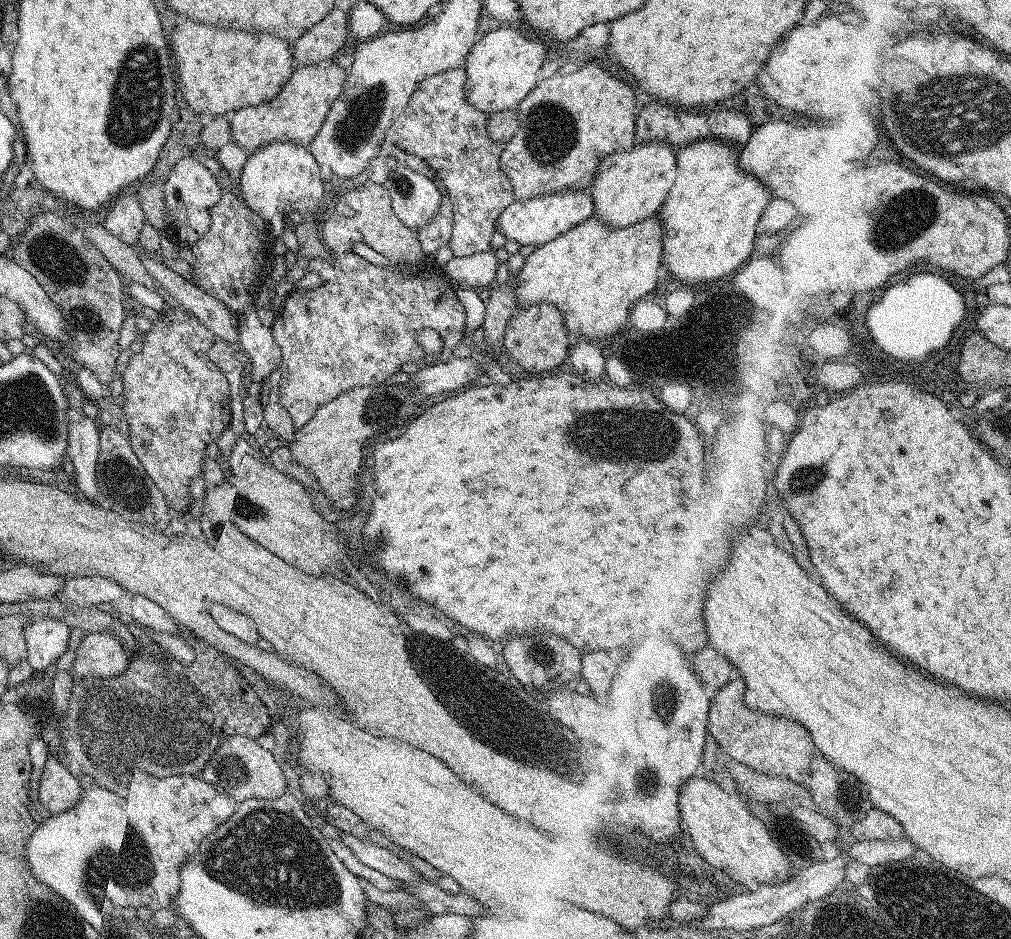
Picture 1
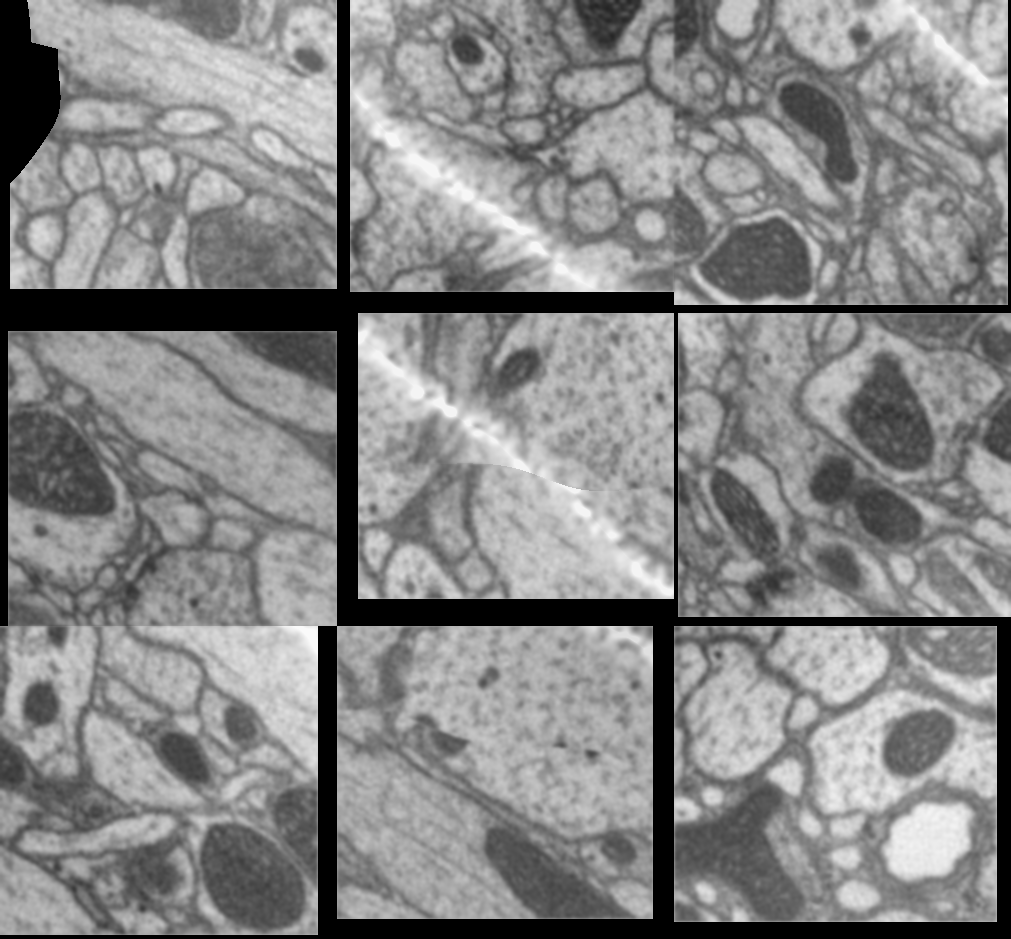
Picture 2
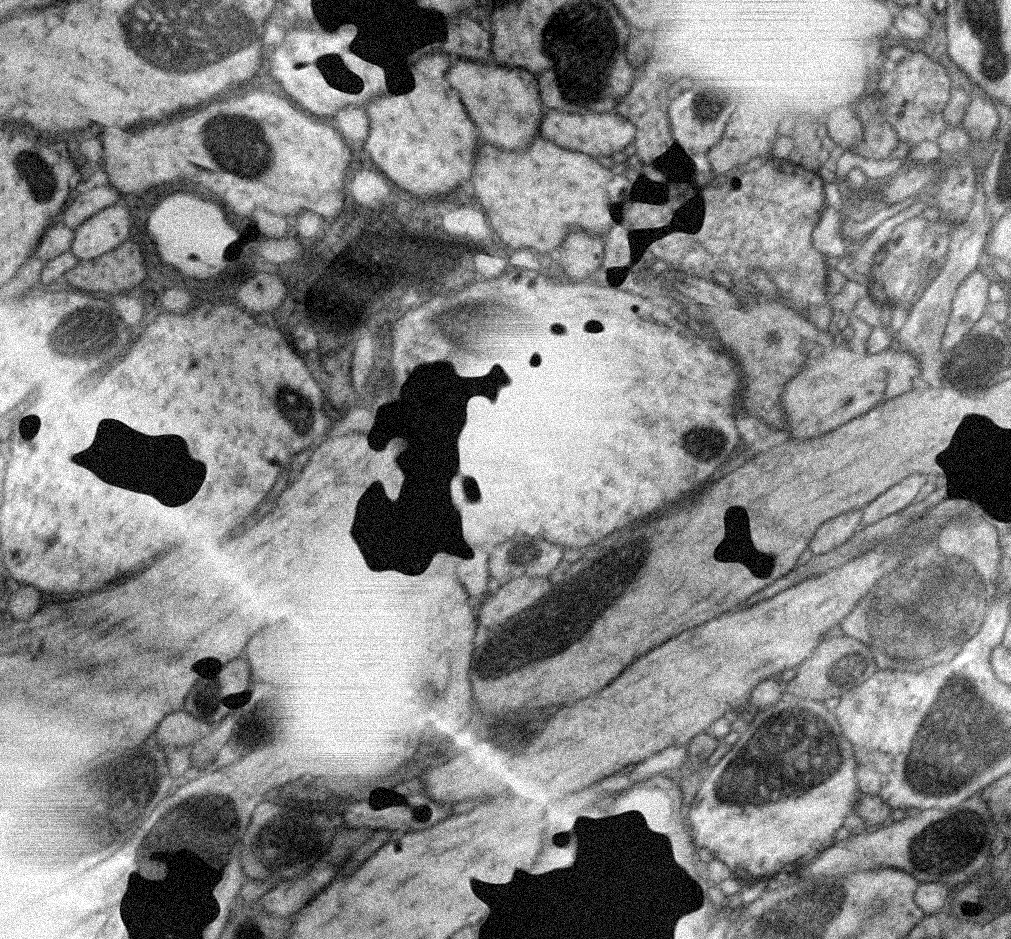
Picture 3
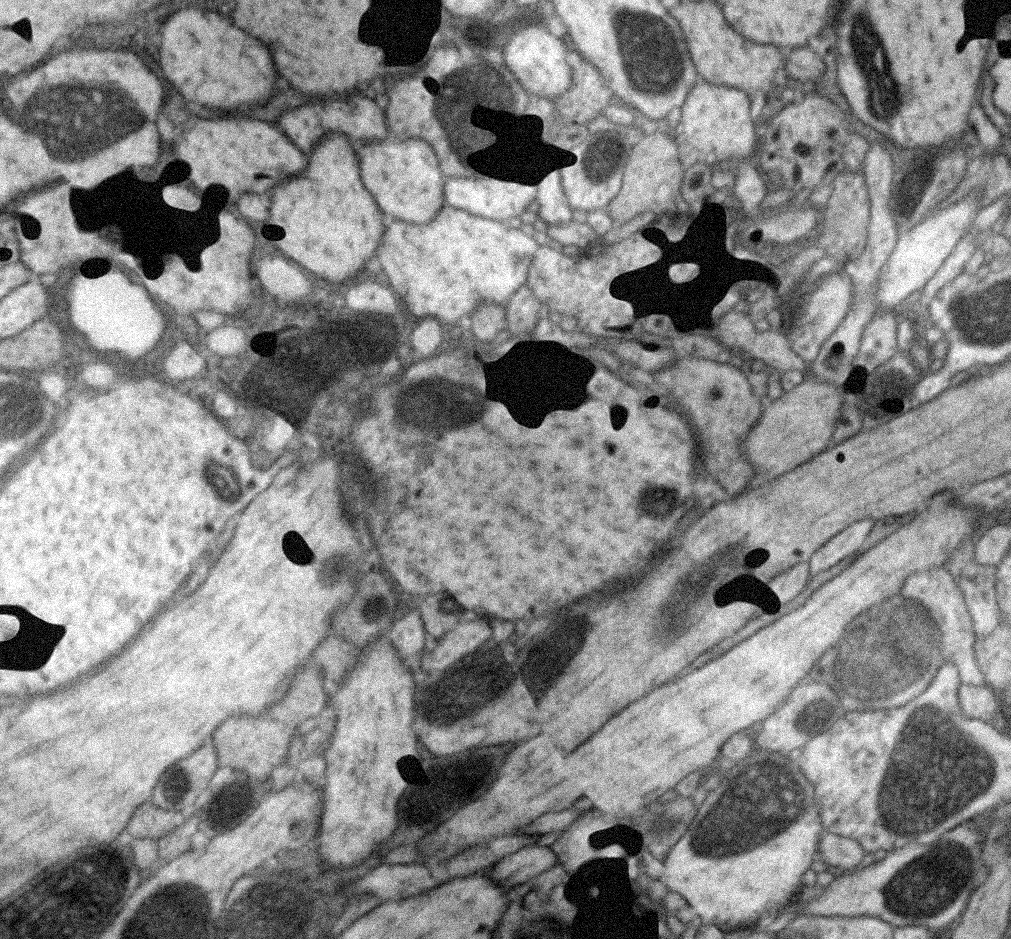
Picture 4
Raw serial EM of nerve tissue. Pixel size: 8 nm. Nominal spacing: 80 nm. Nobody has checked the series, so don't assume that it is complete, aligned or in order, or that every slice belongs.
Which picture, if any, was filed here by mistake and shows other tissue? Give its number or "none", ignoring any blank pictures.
none

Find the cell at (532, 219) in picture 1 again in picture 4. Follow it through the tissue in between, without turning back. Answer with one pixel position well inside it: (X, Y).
(504, 198)

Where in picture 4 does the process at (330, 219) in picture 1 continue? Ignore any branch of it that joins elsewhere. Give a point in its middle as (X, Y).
(651, 182)

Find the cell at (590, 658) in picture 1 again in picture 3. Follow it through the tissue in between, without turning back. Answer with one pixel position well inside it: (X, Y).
(472, 570)

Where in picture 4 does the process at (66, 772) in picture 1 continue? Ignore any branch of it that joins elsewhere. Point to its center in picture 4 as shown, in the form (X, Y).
(978, 703)

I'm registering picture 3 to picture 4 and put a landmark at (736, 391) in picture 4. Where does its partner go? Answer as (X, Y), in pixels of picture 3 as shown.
(794, 340)

